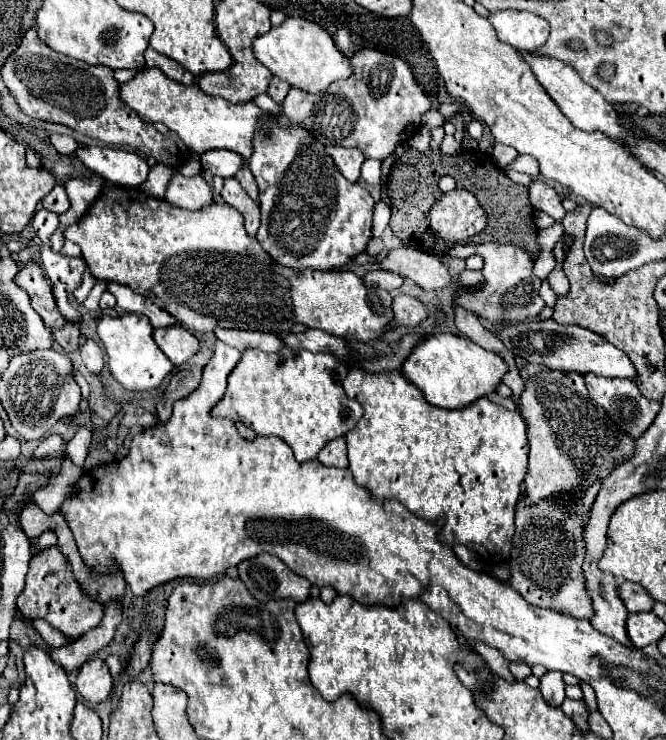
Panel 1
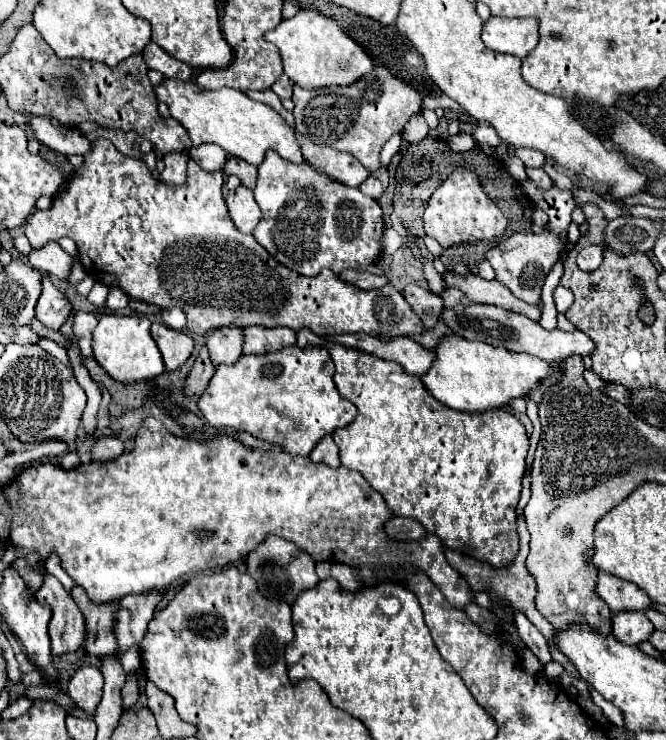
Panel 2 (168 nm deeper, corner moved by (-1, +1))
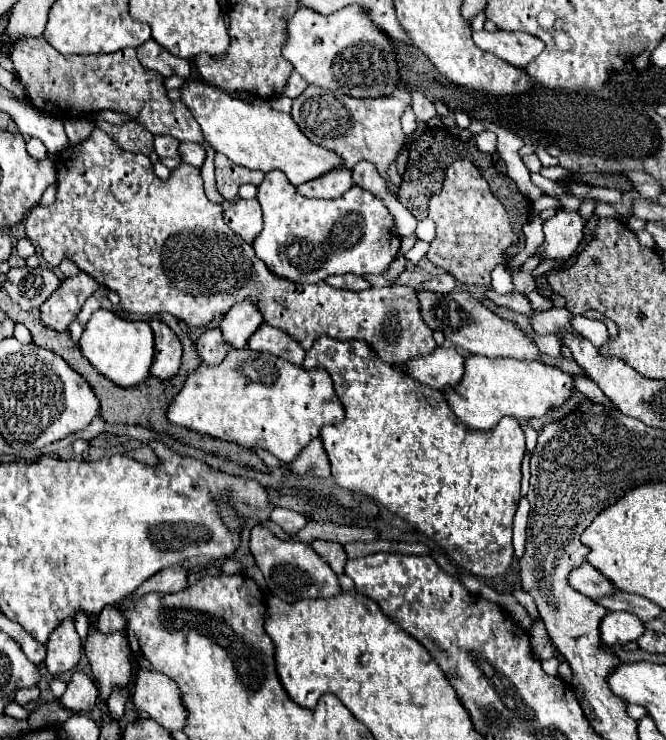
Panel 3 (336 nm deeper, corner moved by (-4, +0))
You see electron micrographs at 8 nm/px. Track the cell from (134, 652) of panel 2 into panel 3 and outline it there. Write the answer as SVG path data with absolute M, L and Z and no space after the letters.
M127 689L125 691L115 691L109 701L107 701L107 707L109 707L109 713L111 713L111 719L113 721L119 721L125 713L125 701L127 701Z

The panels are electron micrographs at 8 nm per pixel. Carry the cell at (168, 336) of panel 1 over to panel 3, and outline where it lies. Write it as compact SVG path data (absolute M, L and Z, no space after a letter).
M151 319L149 321L153 335L155 335L155 355L153 355L153 367L151 375L167 381L169 377L175 377L181 365L181 343L173 329L169 329L163 321Z

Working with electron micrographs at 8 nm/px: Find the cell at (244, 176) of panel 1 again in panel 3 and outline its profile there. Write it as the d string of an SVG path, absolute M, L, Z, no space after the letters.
M215 153L215 179L217 179L217 189L227 201L237 199L237 189L243 183L253 183L259 185L263 181L261 171L251 171L239 165L233 165L225 155Z

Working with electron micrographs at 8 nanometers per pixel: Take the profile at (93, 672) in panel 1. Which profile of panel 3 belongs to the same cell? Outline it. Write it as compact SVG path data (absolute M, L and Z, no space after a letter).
M83 671L73 673L71 681L67 683L67 691L61 695L61 703L69 709L69 711L77 711L77 713L89 713L93 711L95 703L97 703L97 687L93 683L93 679L89 675L85 675Z

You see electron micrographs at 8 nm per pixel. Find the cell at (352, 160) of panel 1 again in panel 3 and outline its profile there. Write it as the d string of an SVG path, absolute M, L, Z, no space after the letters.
M335 169L327 175L313 179L309 183L303 183L295 187L305 197L317 197L317 199L337 199L341 193L345 193L349 187L353 187L351 171L349 169Z

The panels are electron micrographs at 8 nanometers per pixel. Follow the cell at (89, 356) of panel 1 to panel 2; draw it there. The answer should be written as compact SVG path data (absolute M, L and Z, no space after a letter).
M76 312L76 316L74 316L74 334L76 334L78 342L80 342L82 356L86 356L86 358L94 358L92 332L94 332L96 322L98 320L92 314L86 314L86 312Z

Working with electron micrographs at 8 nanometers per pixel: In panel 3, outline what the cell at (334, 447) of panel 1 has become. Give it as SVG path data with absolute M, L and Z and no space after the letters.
M313 439L301 451L301 455L297 455L297 459L291 463L291 471L297 475L311 475L311 477L323 477L323 479L331 475L329 459L325 455L321 439Z

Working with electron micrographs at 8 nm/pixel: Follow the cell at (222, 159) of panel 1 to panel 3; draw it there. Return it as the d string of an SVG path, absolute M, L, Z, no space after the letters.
M179 143L179 157L193 167L201 167L205 159L205 147L197 143Z

